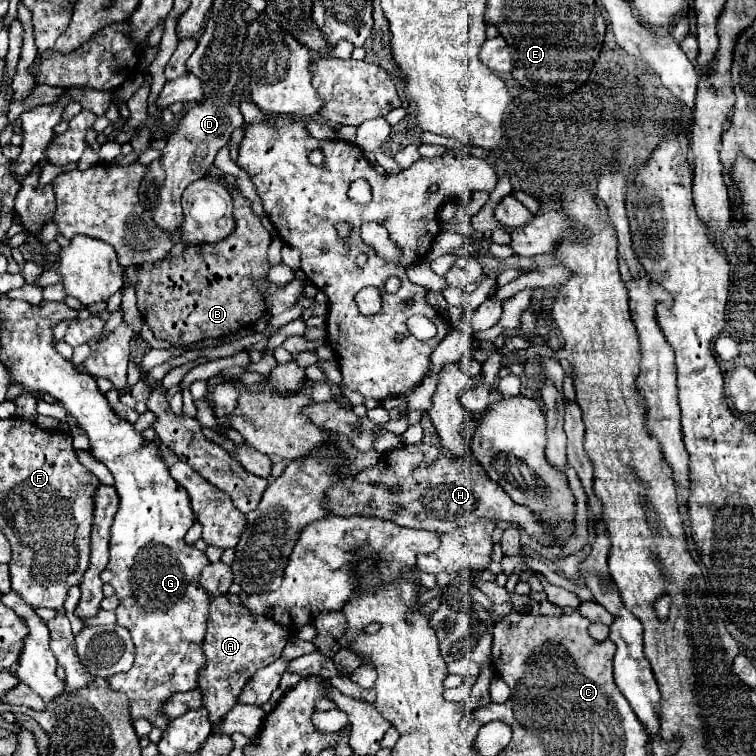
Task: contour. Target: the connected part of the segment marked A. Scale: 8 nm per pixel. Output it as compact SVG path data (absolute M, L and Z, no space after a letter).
M227 594L213 596L209 602L207 634L201 642L205 654L205 666L199 672L199 688L203 690L203 706L209 710L209 720L215 724L237 702L241 688L259 668L269 666L281 656L281 650L289 642L289 632L265 616L253 616L245 606L231 604Z

